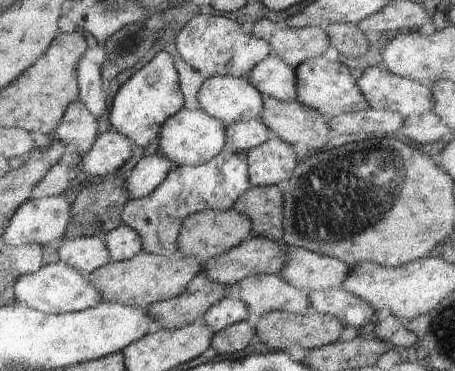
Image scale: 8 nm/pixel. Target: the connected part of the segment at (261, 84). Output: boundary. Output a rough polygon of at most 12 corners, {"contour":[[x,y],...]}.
{"contour":[[270,54],[244,78],[264,96],[298,100],[296,69]]}

